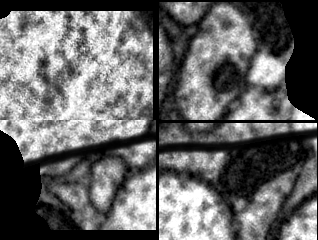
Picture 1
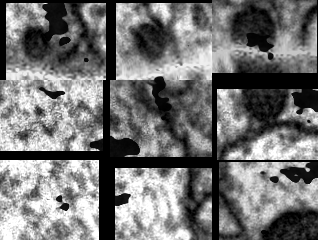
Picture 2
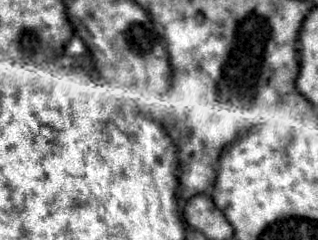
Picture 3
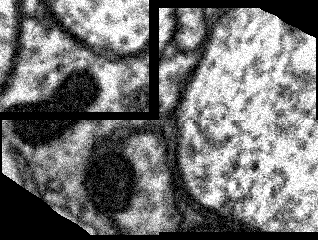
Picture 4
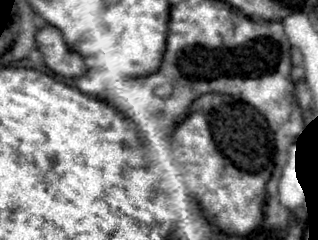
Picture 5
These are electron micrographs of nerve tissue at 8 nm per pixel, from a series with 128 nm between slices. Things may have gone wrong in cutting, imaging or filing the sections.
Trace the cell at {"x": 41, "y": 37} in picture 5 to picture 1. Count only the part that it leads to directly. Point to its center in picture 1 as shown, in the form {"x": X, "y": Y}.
{"x": 107, "y": 175}

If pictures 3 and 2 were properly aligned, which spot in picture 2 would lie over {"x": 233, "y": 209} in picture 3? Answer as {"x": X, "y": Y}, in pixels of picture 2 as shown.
{"x": 241, "y": 208}

